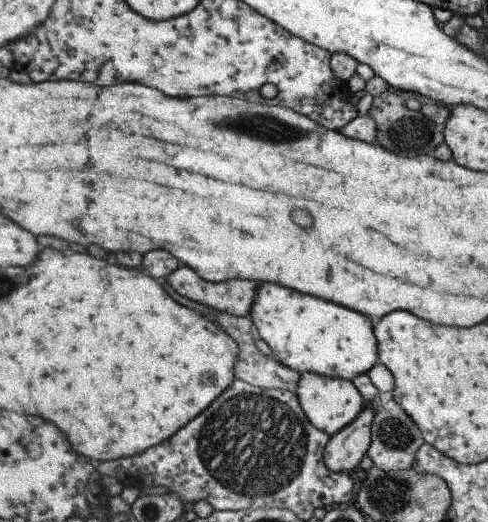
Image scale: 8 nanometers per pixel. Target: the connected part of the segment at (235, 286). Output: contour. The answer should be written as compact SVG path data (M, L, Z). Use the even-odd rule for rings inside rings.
M180 267L168 277L168 285L186 299L200 305L208 305L214 311L226 312L235 316L248 316L256 293L254 281L222 281L208 283L202 281L192 269Z

